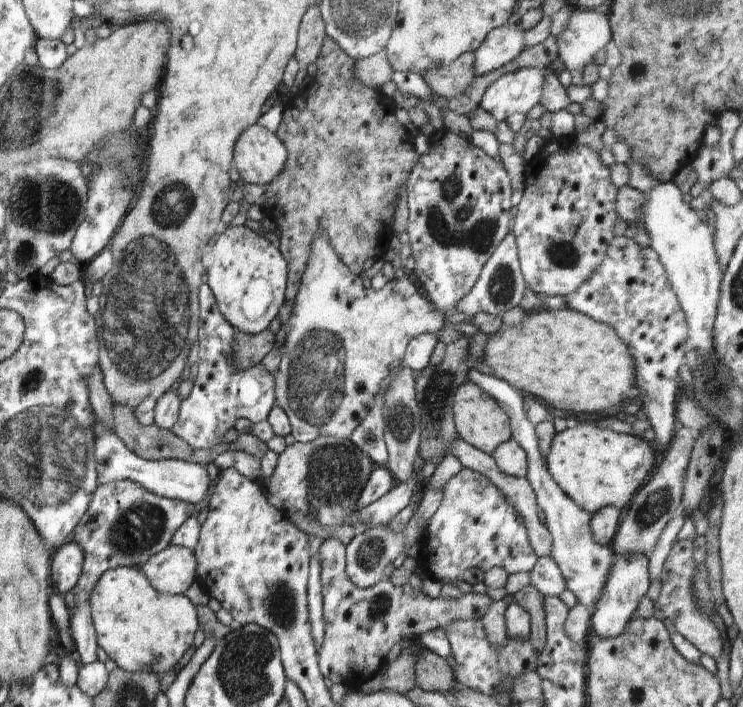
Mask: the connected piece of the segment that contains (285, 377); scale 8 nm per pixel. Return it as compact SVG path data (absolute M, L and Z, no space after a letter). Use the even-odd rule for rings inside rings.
M324 232L316 234L310 250L310 260L306 272L302 276L301 286L294 300L294 308L290 314L286 340L280 348L282 362L276 380L276 404L280 406L290 420L291 434L297 442L308 443L318 436L336 436L350 439L352 432L366 418L380 390L382 380L394 368L401 366L408 344L420 334L437 335L444 327L444 317L415 288L409 278L394 278L381 290L364 288L361 275L354 275L336 255L329 237ZM338 346L342 358L328 358L330 354L338 354Z

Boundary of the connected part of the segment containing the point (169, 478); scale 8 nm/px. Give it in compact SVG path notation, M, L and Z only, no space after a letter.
M99 420L94 422L94 451L96 462L99 463L97 468L101 484L107 484L114 480L132 480L147 492L168 499L185 501L194 506L198 502L202 502L204 496L208 494L210 480L202 466L179 459L150 461L140 458L114 432L108 432Z

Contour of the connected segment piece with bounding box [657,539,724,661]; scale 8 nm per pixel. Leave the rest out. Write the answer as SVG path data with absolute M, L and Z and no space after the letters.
M679 539L672 546L660 575L662 588L657 606L662 610L665 618L669 618L674 623L679 634L684 636L690 644L694 644L702 654L708 654L717 661L722 656L722 650L724 650L720 632L711 620L711 616L704 614L696 606L696 598L694 598L696 592L692 590L692 578L694 578L694 570L696 570L696 563L693 558L693 543L694 540L692 539Z

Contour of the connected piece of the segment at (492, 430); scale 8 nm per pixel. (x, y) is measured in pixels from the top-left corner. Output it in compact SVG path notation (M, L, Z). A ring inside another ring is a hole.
M474 382L463 383L455 393L453 405L453 418L458 430L458 435L474 448L482 450L485 454L492 455L502 442L512 439L510 418L500 408L498 402L491 398Z

